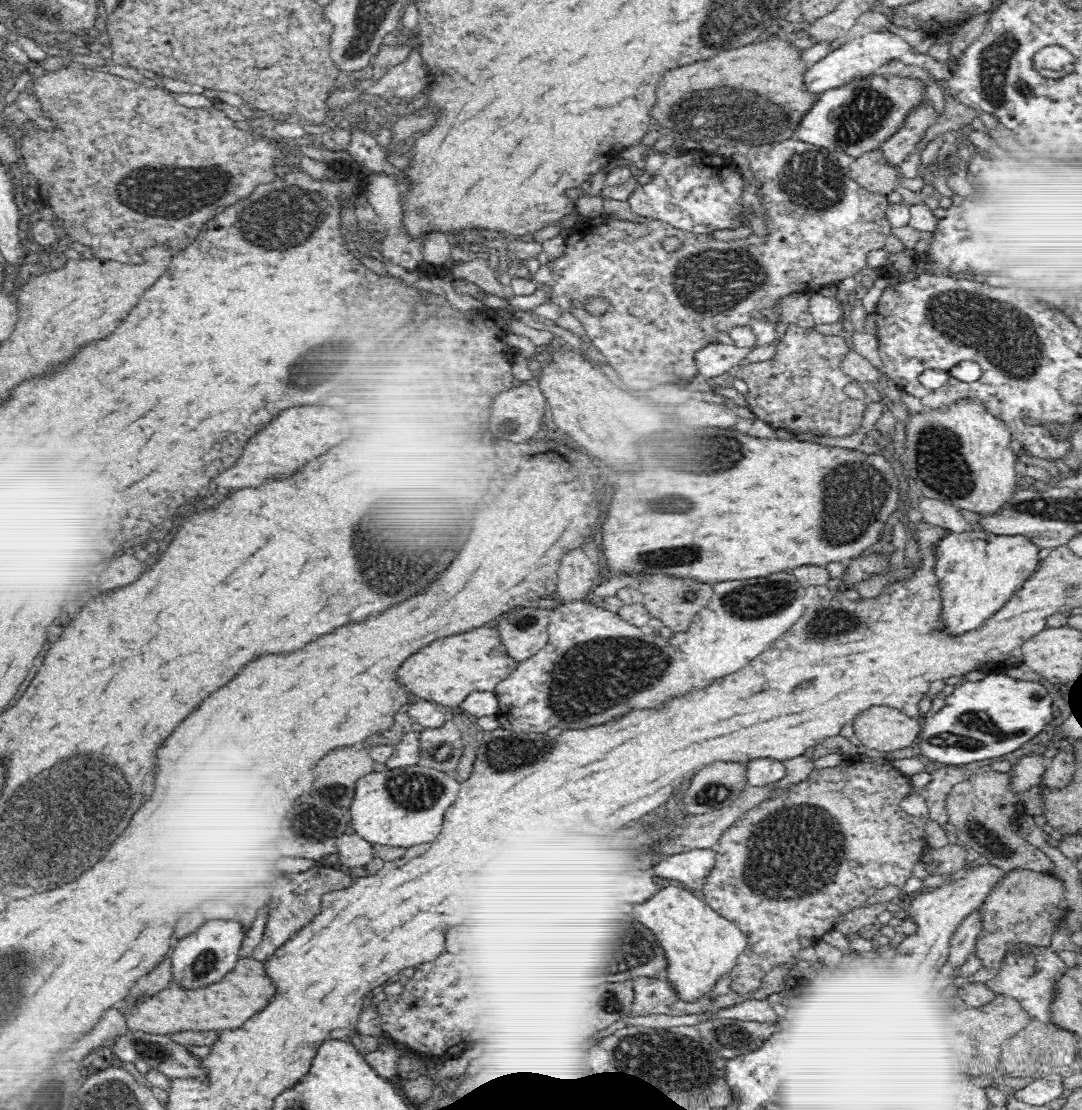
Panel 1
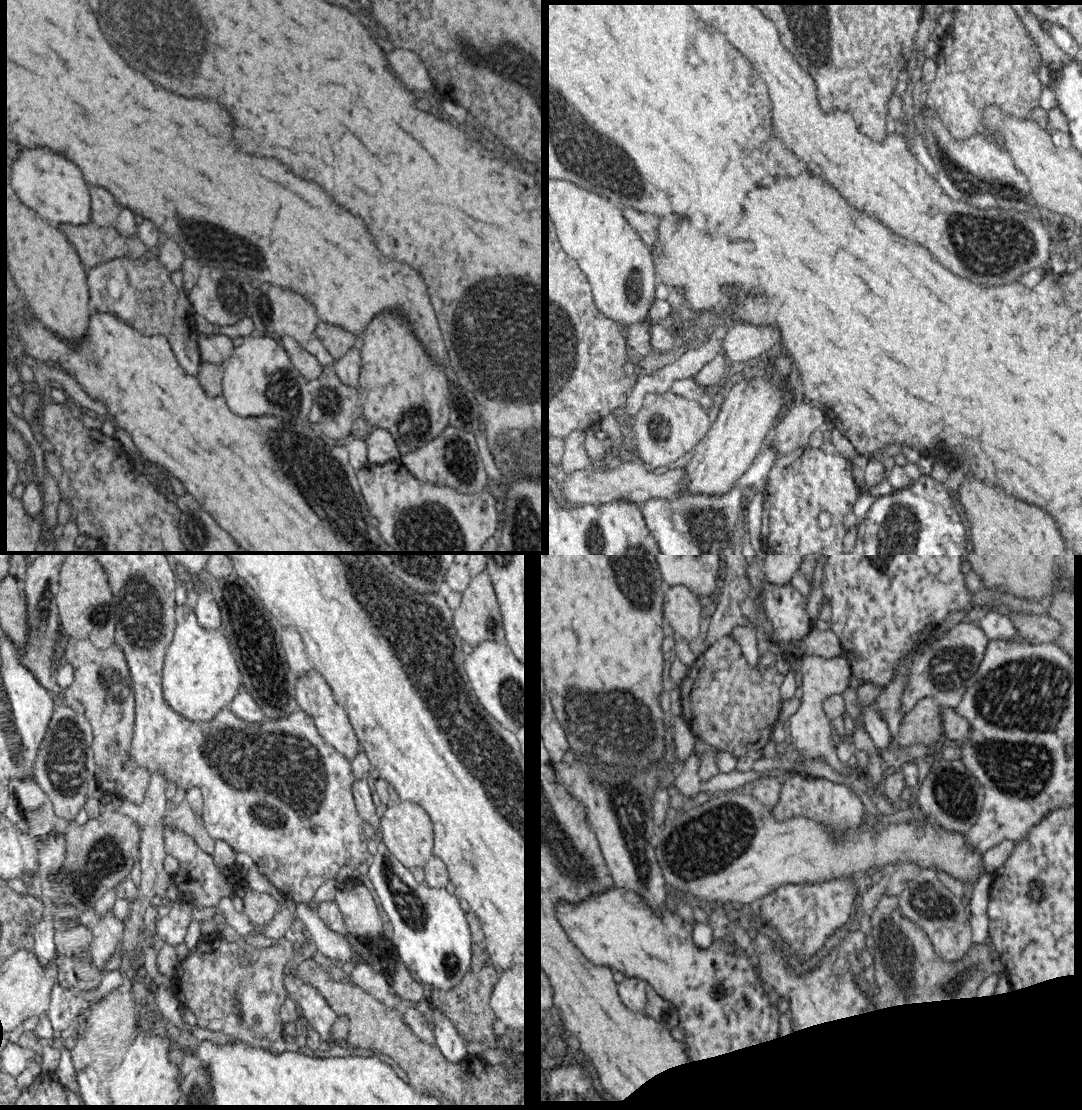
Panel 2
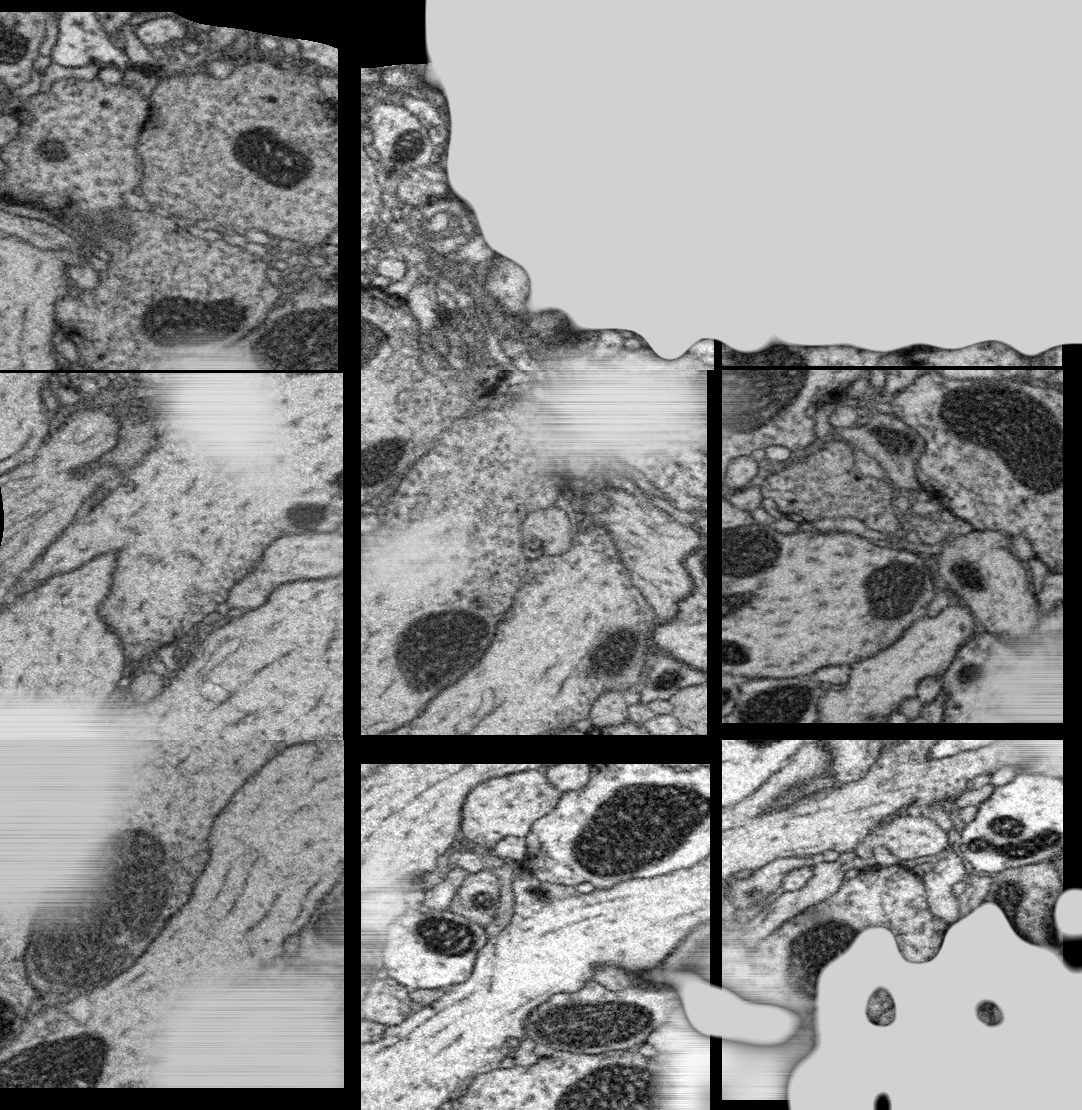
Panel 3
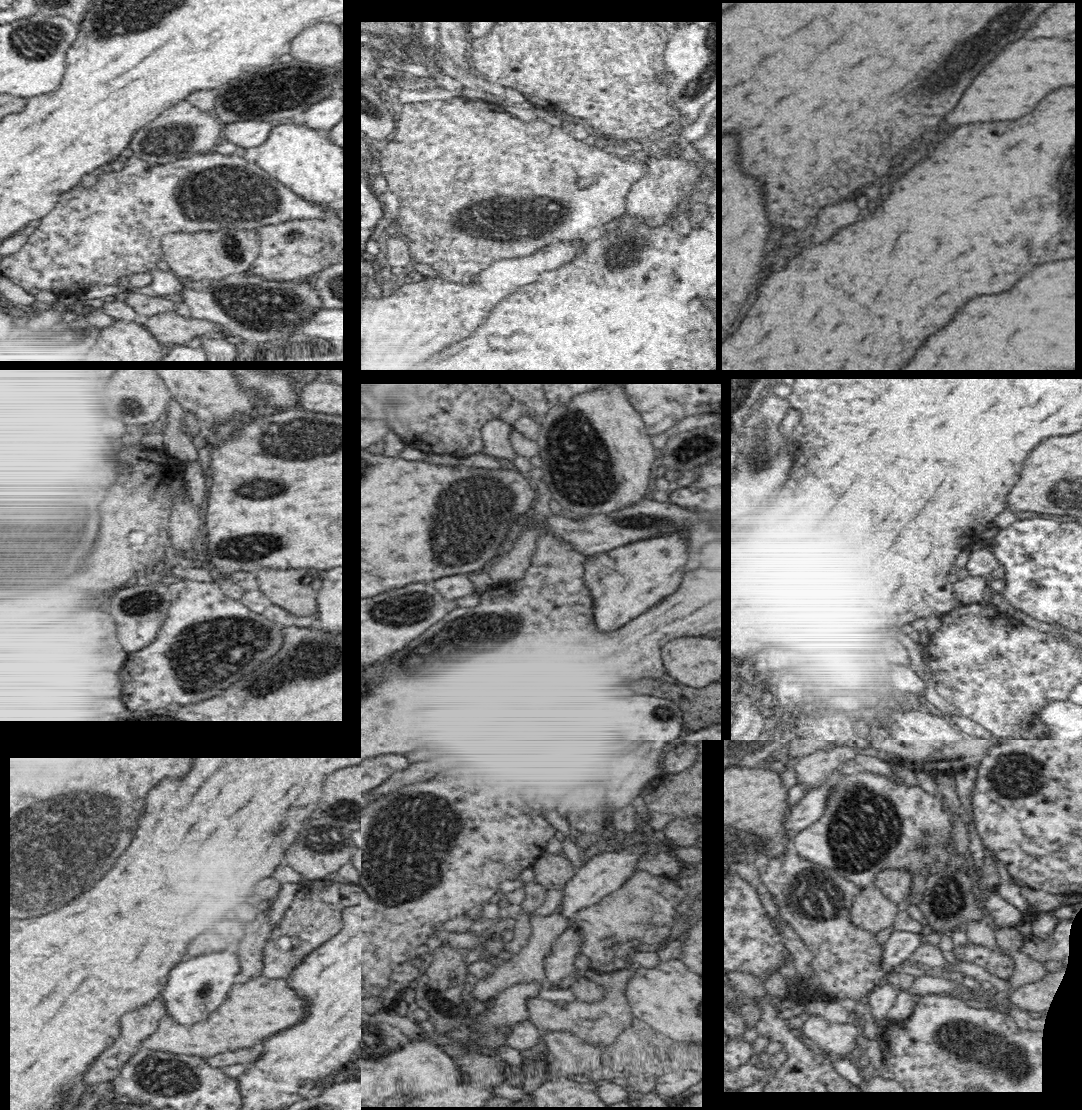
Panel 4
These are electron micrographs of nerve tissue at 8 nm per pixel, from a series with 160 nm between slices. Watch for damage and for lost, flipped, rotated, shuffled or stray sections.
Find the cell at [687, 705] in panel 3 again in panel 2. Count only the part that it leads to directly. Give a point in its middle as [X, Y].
[478, 619]

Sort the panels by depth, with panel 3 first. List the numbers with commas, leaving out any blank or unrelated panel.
3, 1, 4, 2

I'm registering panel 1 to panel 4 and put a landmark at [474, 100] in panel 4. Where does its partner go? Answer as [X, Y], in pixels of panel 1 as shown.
[119, 78]

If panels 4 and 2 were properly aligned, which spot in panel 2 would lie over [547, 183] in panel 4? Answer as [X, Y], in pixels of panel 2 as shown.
[860, 67]

